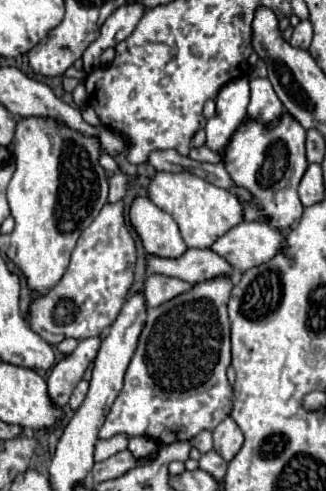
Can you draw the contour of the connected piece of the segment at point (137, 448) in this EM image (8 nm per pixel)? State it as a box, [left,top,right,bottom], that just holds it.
[128,437,158,459]

